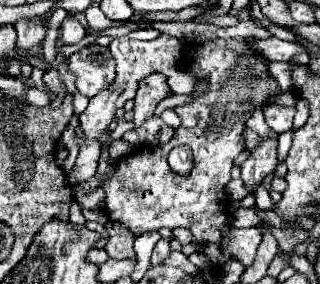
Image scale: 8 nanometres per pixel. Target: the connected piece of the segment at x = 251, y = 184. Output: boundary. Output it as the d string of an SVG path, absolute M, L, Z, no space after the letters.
M262 139L262 143L254 151L250 151L248 159L240 165L242 171L240 177L250 193L254 193L256 185L260 185L262 179L276 169L278 163L276 147L278 147L276 139Z

